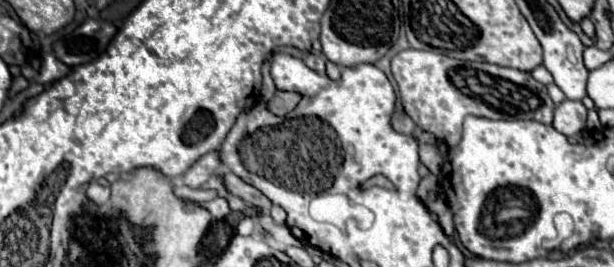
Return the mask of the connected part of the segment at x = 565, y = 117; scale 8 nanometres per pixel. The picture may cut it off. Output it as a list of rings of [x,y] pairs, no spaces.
[[[565,100],[555,108],[553,128],[565,136],[575,136],[585,128],[587,122],[587,108],[581,102]]]

